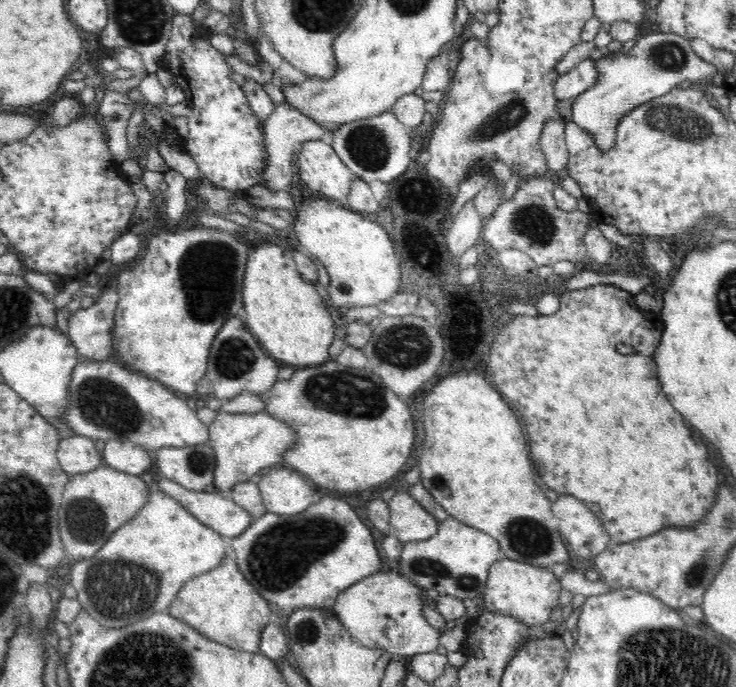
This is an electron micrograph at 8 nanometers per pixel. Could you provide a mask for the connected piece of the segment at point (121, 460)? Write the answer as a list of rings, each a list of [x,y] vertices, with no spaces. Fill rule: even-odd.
[[[105,441],[102,462],[120,472],[138,476],[153,466],[148,451],[132,441]]]

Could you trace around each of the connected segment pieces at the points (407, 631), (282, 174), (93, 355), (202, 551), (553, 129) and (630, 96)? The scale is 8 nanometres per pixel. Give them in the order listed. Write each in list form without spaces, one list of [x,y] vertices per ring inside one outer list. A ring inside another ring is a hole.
[[[394,567],[387,573],[378,572],[358,580],[356,584],[342,590],[336,597],[332,612],[341,621],[345,629],[356,640],[359,640],[367,648],[385,650],[395,656],[414,656],[414,654],[426,654],[441,650],[440,630],[434,628],[423,615],[422,601],[420,601],[421,588],[410,582]]]
[[[280,103],[275,106],[274,112],[262,121],[262,133],[264,133],[264,141],[266,141],[266,151],[268,158],[264,164],[264,172],[260,174],[260,182],[265,187],[272,190],[281,190],[291,185],[292,167],[291,155],[293,152],[300,150],[302,142],[306,140],[323,140],[330,145],[334,130],[322,127],[320,123],[316,123],[314,119],[296,111],[296,108],[288,105],[288,103]]]
[[[116,289],[102,290],[95,298],[93,306],[78,309],[68,318],[67,335],[77,348],[80,358],[88,361],[106,361],[114,358],[112,352],[114,312],[119,304],[119,295]]]
[[[154,487],[150,490],[148,496],[148,503],[134,516],[130,518],[126,524],[122,524],[110,538],[108,542],[98,550],[94,557],[86,558],[86,560],[76,561],[74,564],[70,565],[70,576],[71,584],[76,589],[78,594],[77,601],[80,603],[80,607],[84,609],[84,612],[88,613],[94,620],[97,620],[99,623],[102,623],[102,626],[106,627],[124,627],[126,622],[138,622],[142,617],[142,614],[147,615],[150,612],[168,612],[170,603],[175,599],[175,596],[178,594],[178,590],[182,588],[184,582],[212,570],[222,562],[222,558],[229,553],[229,542],[221,534],[218,534],[215,530],[212,530],[209,526],[202,524],[194,515],[190,514],[186,508],[183,508],[180,505],[180,502],[174,500],[170,495],[158,490],[157,487]]]
[[[546,122],[540,136],[540,148],[544,153],[547,167],[560,175],[564,175],[568,166],[568,147],[566,147],[565,123]]]
[[[650,30],[647,35],[636,39],[635,47],[629,53],[607,52],[607,57],[596,61],[598,82],[586,92],[573,98],[572,120],[570,122],[590,133],[596,145],[608,150],[615,141],[615,128],[620,118],[629,110],[653,98],[668,94],[684,80],[696,83],[697,80],[709,82],[716,74],[716,66],[704,61],[690,47],[690,40],[674,33]]]

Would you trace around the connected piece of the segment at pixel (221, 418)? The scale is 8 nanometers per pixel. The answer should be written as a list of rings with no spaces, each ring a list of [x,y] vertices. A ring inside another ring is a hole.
[[[266,411],[241,414],[218,412],[208,425],[208,434],[209,444],[216,457],[214,486],[224,495],[235,484],[247,481],[262,468],[285,465],[282,454],[296,442],[296,431],[290,429],[288,423],[272,417]]]

